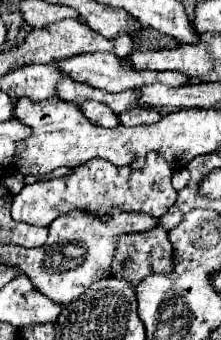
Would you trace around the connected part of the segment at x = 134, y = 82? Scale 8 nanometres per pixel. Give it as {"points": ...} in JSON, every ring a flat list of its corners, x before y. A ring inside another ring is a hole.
{"points":[[90,53,90,55,78,55,72,59,64,59,60,63,56,63,56,67,60,71,64,71,66,75,70,75,72,79,80,81,80,83,88,83,92,87,110,91,110,93,120,93,120,91,140,91,140,87,148,87,152,83,164,83,164,85,186,85,192,83,192,79,184,79,184,75,180,75,178,71,136,71,136,67,130,67,126,63,126,59,116,57,112,53]]}

